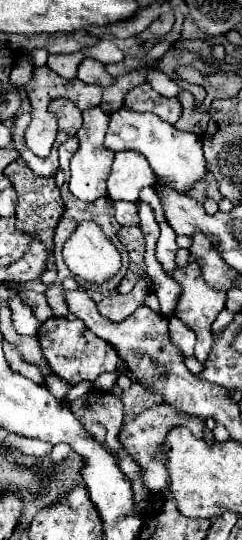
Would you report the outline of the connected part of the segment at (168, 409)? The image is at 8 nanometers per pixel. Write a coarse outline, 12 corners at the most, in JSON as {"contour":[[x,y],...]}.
{"contour":[[160,403],[122,425],[122,445],[142,467],[144,485],[162,491],[170,429],[202,437],[204,421]]}

